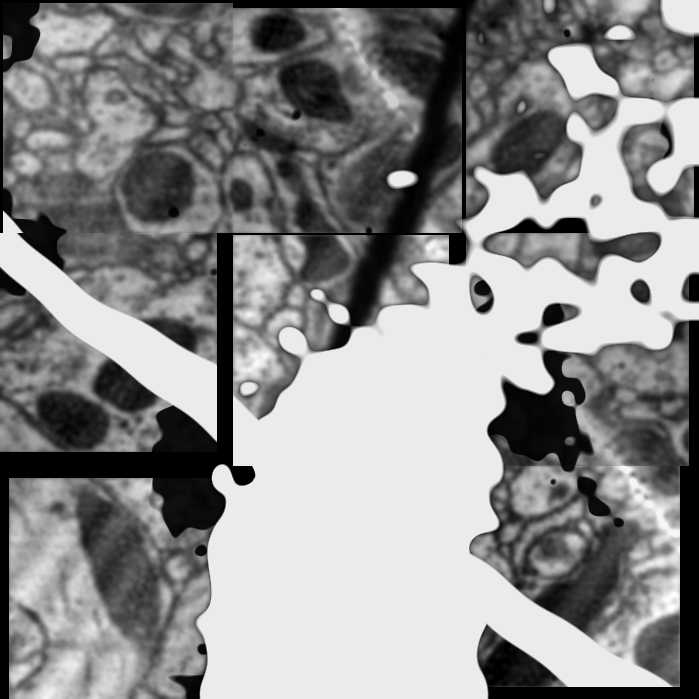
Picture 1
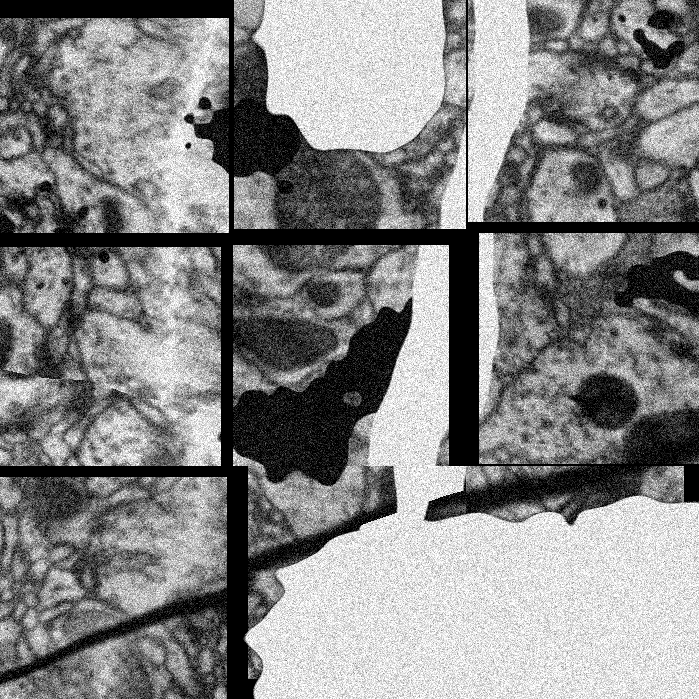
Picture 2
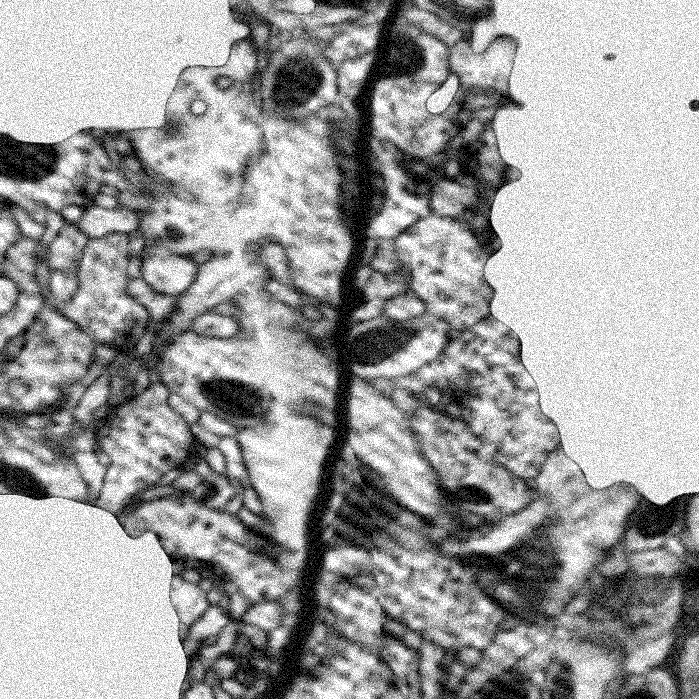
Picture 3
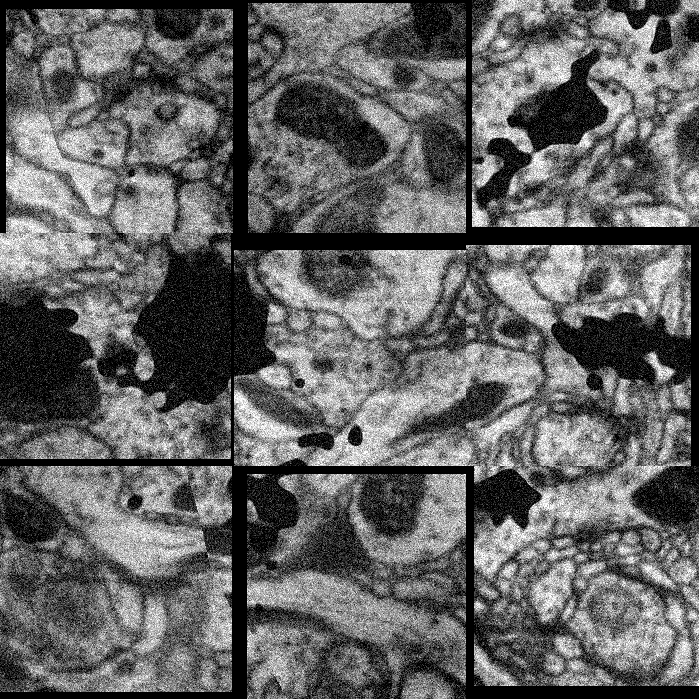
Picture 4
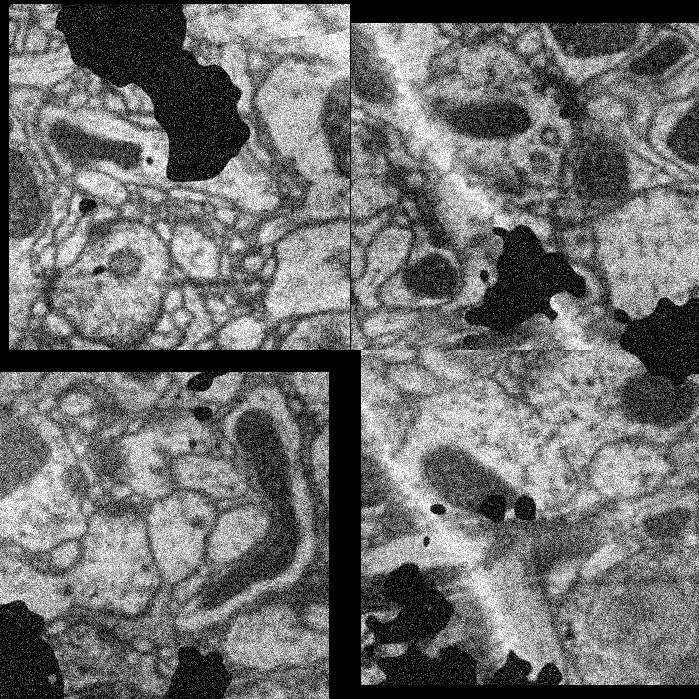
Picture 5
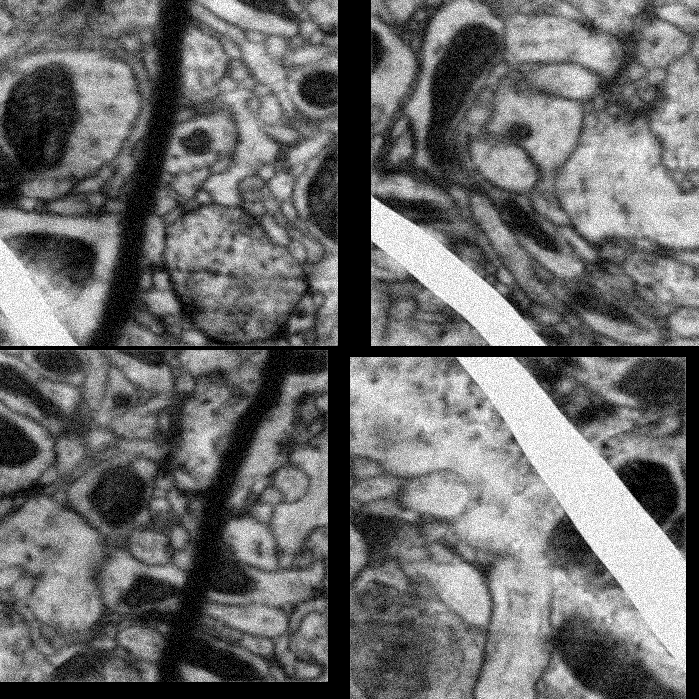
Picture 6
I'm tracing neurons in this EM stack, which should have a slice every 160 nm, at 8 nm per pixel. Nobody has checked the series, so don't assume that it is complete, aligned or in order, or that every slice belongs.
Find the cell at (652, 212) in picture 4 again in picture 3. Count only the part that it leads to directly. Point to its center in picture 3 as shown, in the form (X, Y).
(98, 222)

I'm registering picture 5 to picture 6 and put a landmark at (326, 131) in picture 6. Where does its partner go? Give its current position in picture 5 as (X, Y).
(22, 143)

